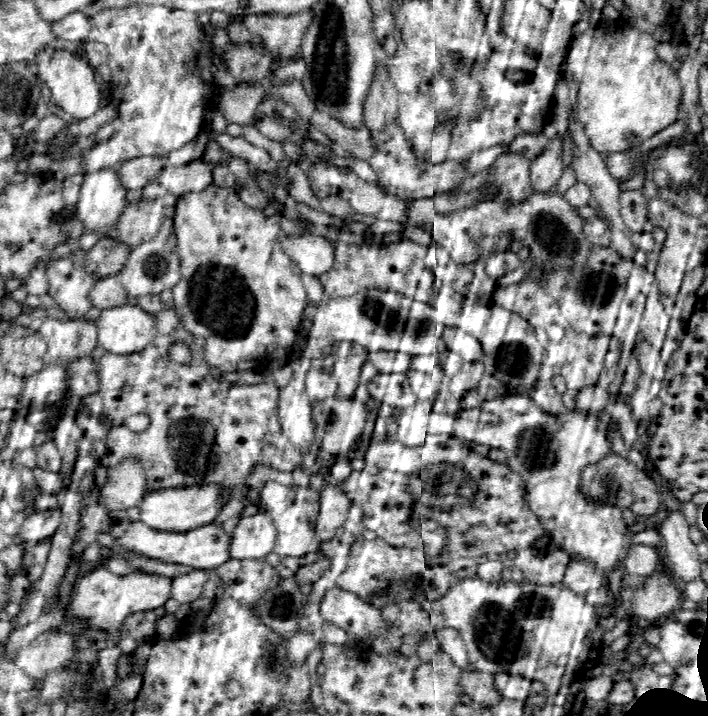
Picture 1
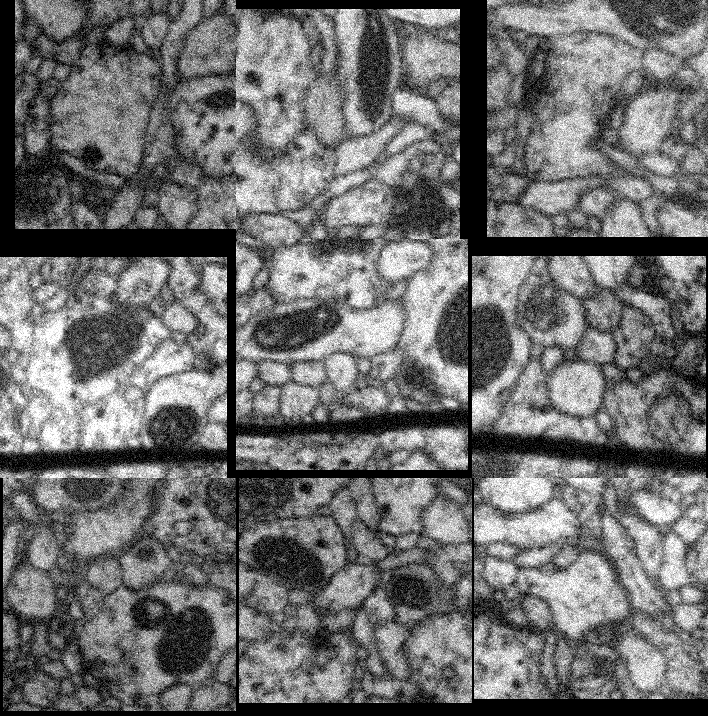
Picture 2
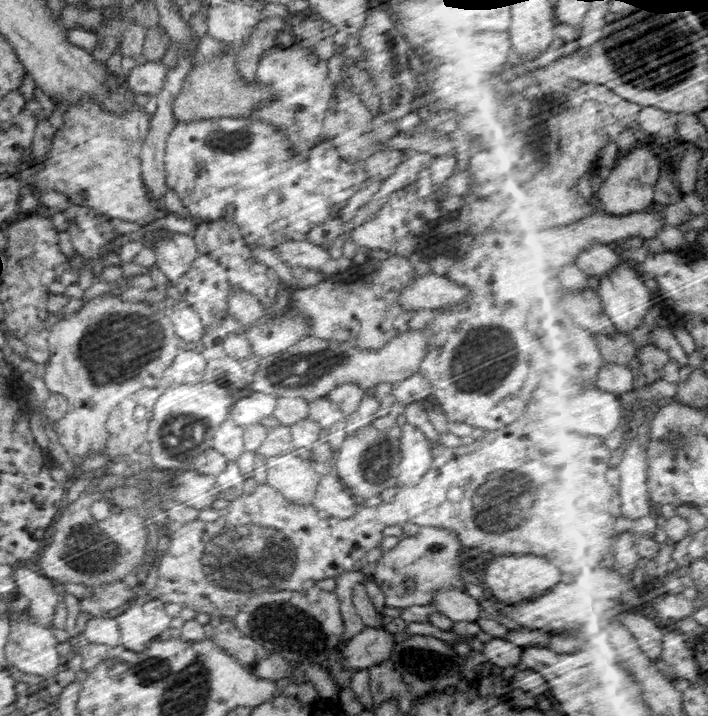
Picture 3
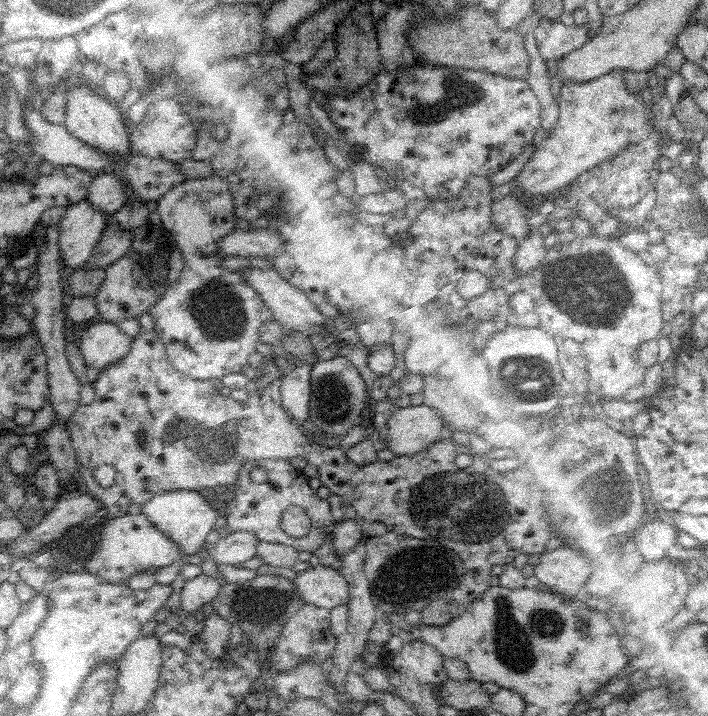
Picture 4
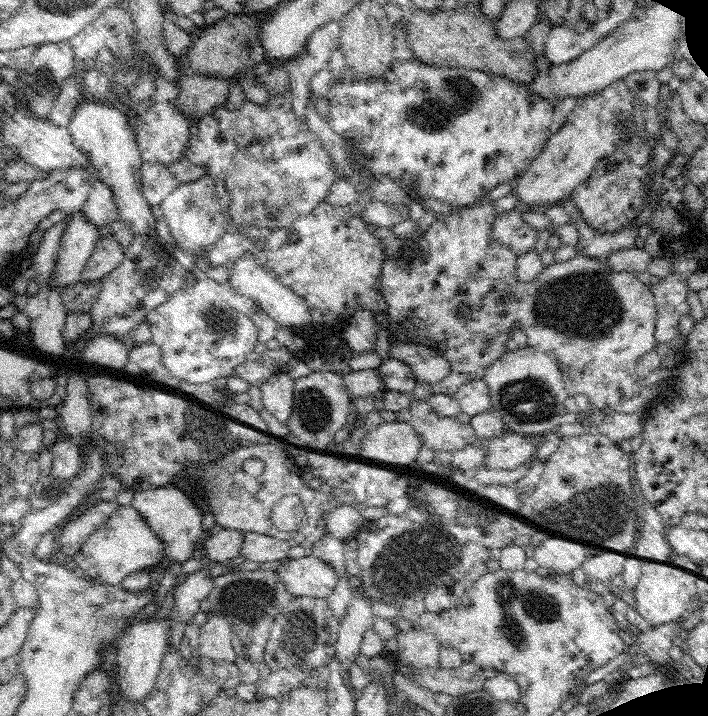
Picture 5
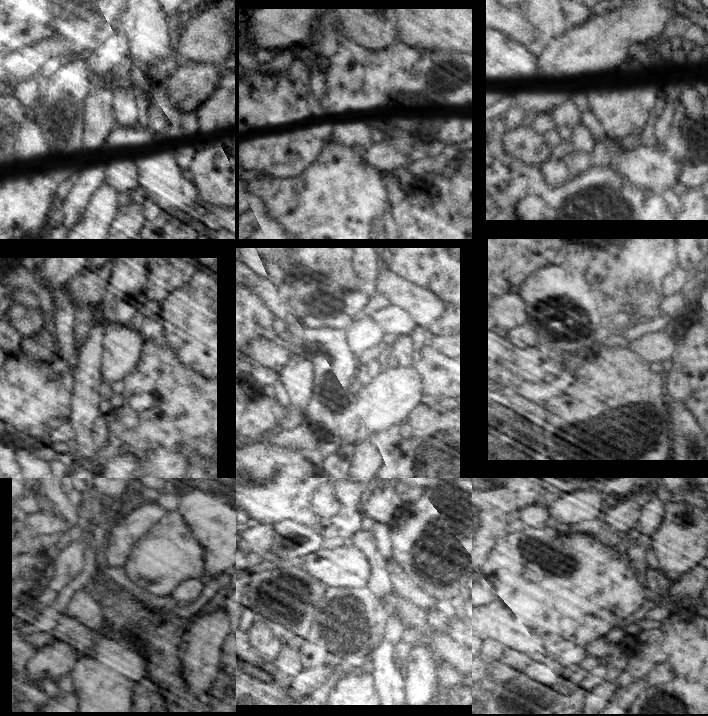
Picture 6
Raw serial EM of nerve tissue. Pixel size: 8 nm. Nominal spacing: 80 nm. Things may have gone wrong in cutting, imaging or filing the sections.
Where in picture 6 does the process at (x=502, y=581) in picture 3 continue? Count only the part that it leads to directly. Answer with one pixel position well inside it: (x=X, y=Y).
(x=220, y=526)

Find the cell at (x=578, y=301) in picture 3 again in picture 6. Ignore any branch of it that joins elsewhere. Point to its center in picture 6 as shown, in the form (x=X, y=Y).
(x=129, y=220)

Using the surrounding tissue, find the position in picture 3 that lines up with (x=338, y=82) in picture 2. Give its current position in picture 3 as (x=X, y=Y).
(x=357, y=104)

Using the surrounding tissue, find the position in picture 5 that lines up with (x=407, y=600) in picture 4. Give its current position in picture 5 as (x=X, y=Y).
(x=405, y=585)

